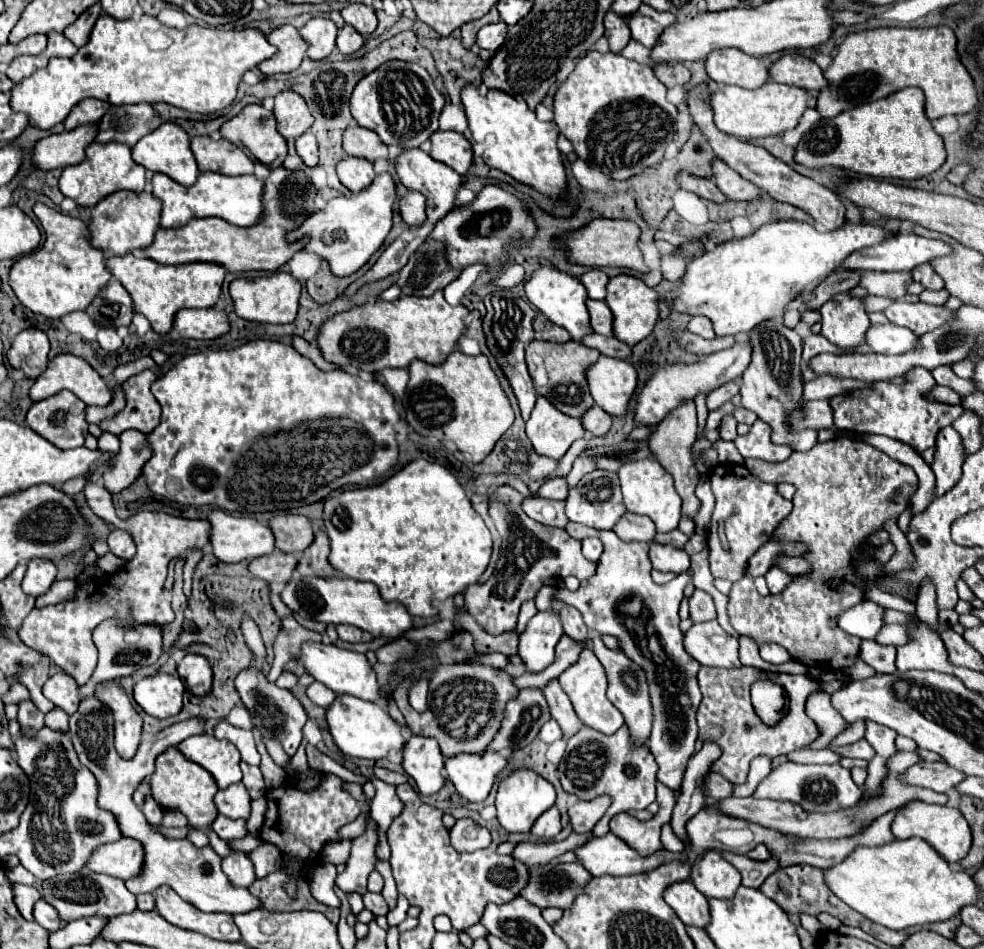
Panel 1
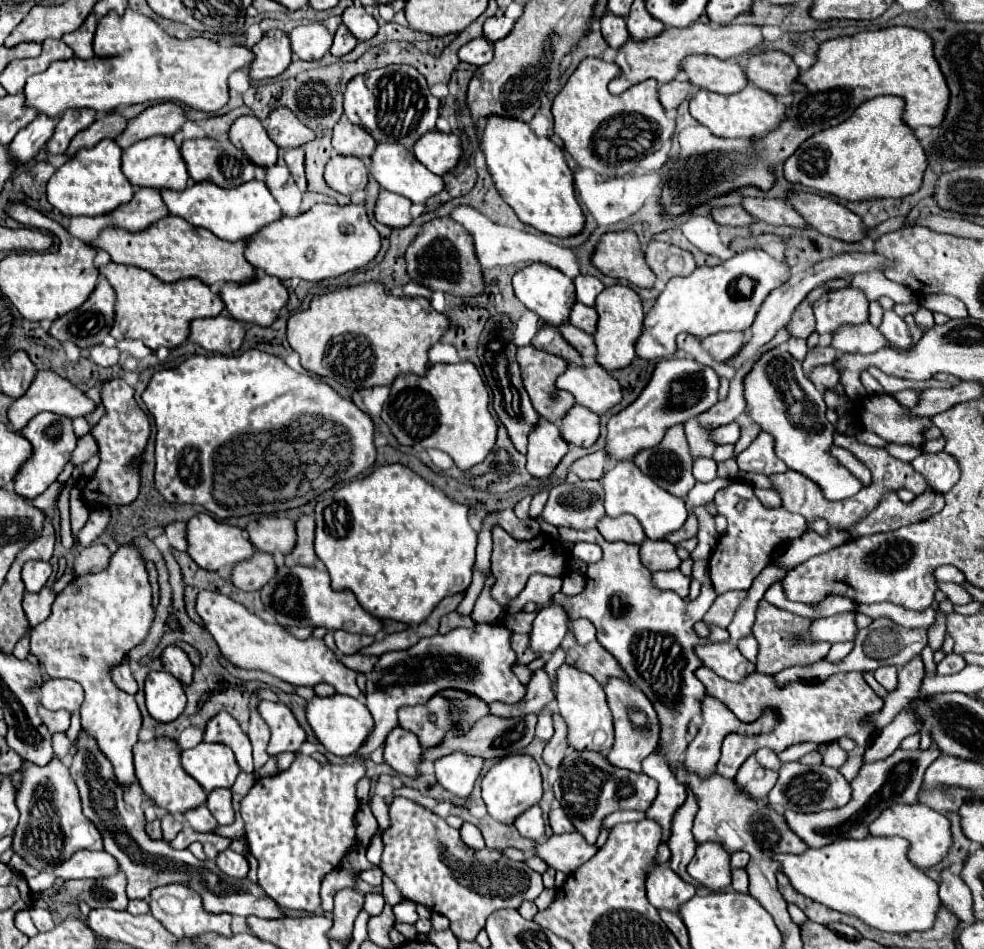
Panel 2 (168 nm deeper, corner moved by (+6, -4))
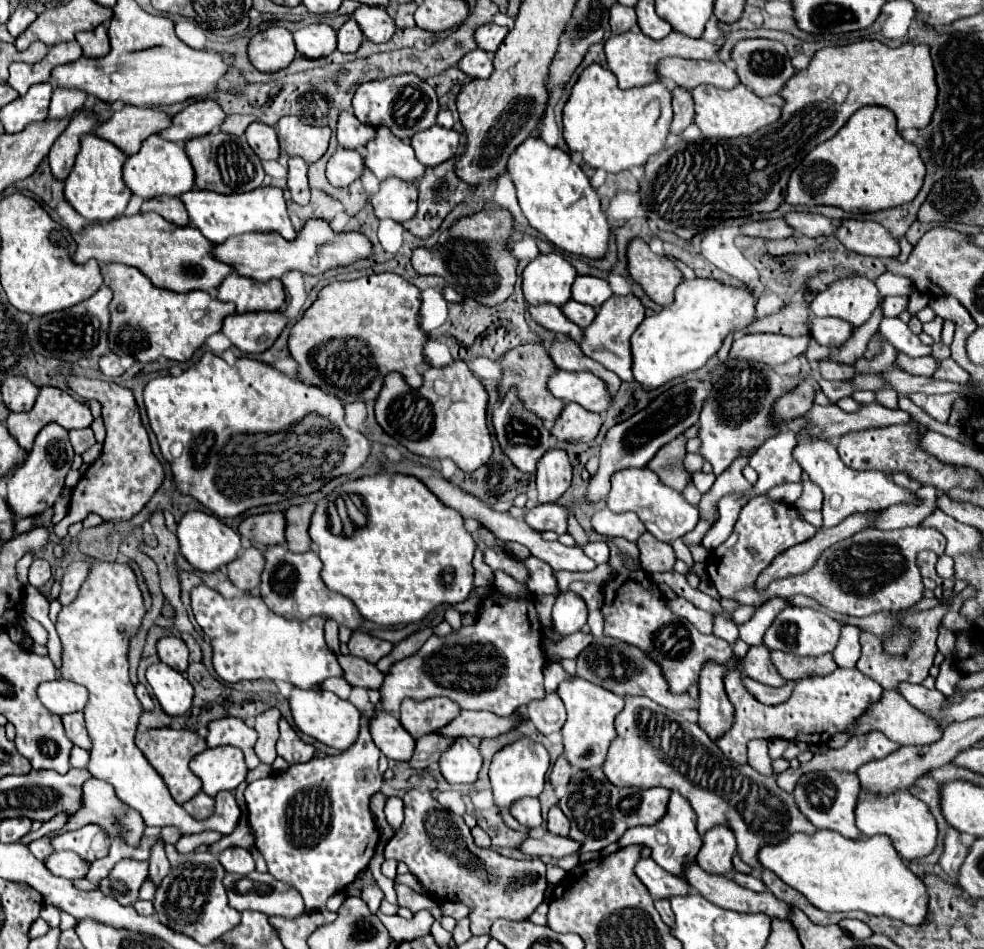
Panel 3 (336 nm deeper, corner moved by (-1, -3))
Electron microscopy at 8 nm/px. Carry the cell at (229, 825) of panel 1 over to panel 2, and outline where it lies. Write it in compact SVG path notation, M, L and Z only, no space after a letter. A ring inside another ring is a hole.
M199 806L195 810L185 812L185 820L197 832L213 832L217 828L217 820L211 816L211 812L207 810L207 806Z

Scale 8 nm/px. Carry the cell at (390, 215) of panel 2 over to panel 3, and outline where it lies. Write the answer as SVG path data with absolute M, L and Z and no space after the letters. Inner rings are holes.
M390 177L380 183L378 193L370 195L374 215L378 219L392 219L396 223L410 221L418 207L418 187L416 183Z

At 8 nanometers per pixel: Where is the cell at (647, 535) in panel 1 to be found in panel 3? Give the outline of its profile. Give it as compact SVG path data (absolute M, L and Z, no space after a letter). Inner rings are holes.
M602 509L592 517L592 529L606 537L622 537L626 541L636 541L646 527L636 517L636 513L612 513L610 509Z

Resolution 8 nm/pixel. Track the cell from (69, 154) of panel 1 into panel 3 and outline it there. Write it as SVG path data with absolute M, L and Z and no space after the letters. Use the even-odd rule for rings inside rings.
M124 105L122 109L116 109L106 123L98 125L96 135L114 143L118 149L122 149L124 155L134 155L150 135L160 133L170 125L172 117L162 111Z

